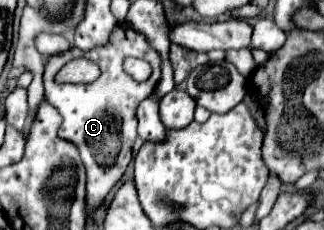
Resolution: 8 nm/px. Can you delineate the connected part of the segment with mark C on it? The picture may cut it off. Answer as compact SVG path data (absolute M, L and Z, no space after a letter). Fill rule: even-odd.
M118 23L106 45L94 47L92 51L80 51L72 47L70 51L50 55L44 59L44 99L58 109L62 115L62 123L58 127L58 137L74 143L78 147L80 159L86 167L88 175L88 209L96 209L102 205L108 197L108 191L122 179L128 163L132 161L132 145L136 139L136 109L138 105L154 91L158 79L160 79L160 53L148 43L144 33L132 29L128 23ZM86 57L100 65L102 75L94 83L86 85L58 85L54 83L54 75L62 65L66 65L70 59ZM126 57L138 57L152 65L152 75L148 81L138 83L130 75L124 73L122 61Z

